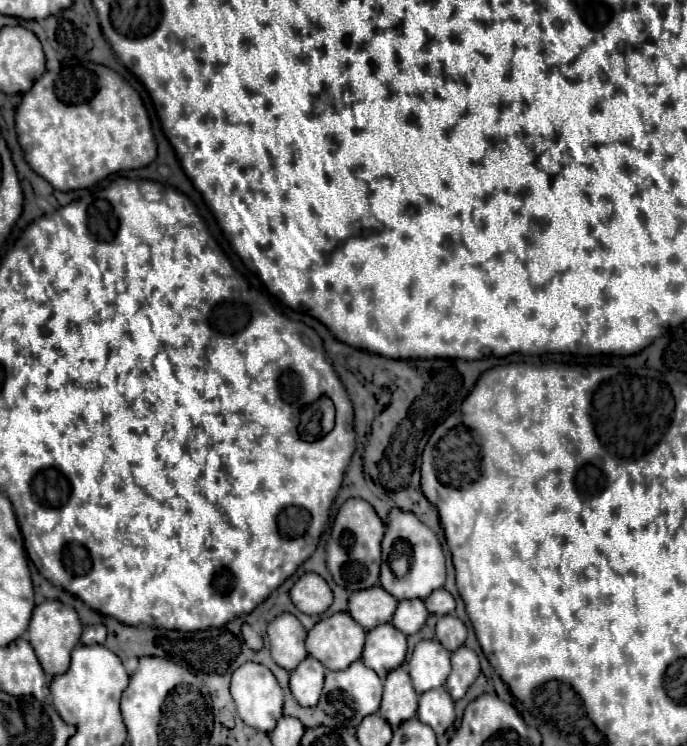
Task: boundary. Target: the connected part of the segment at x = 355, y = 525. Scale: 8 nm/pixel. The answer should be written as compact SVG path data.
M348 499L334 521L332 535L326 545L326 563L328 571L332 573L332 579L344 587L346 591L362 591L370 589L378 583L380 577L380 563L382 563L382 537L384 537L386 525L376 515L374 507L364 499Z

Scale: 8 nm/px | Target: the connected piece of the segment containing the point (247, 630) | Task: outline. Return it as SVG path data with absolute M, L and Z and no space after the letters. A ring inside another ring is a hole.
M248 623L242 625L242 639L252 651L260 651L262 649L262 637Z

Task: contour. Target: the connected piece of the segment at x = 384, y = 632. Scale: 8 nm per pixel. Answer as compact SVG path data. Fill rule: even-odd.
M384 623L384 627L368 631L362 663L376 671L380 679L386 679L390 671L398 669L404 663L406 651L406 635L396 631L396 627L392 627L390 623Z

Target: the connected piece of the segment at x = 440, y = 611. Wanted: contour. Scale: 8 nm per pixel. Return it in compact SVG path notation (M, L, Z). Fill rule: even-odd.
M440 589L440 591L434 591L426 601L426 609L428 609L428 613L432 613L432 615L438 615L438 617L442 617L442 615L450 615L450 613L454 613L454 607L456 607L456 603L454 603L454 599L452 599L452 595L446 591L446 589Z

